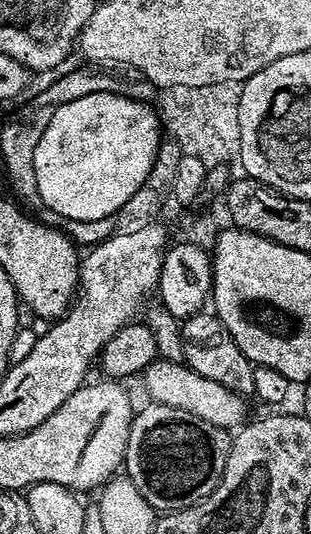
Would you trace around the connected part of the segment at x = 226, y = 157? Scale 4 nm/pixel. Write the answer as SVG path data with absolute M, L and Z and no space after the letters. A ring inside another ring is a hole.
M214 82L201 88L185 84L162 87L157 101L162 129L180 145L184 154L197 156L208 168L234 163L241 148L239 101L242 91L238 82Z

